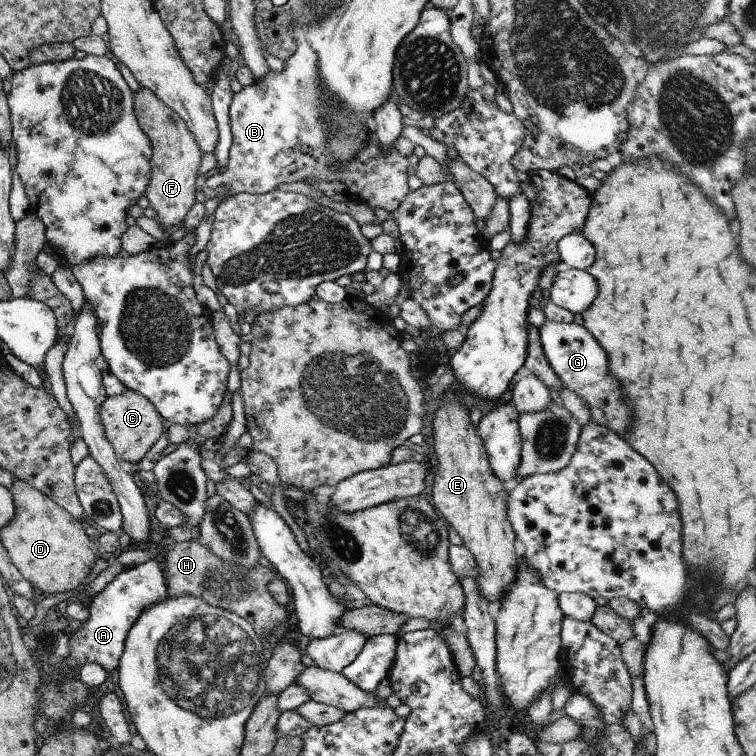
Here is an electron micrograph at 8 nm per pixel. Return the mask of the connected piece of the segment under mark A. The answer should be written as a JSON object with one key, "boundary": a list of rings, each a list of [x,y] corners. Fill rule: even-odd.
{"boundary":[[[161,554],[141,565],[128,566],[106,588],[90,597],[90,618],[74,632],[74,636],[70,636],[70,654],[66,658],[68,666],[74,665],[75,662],[81,664],[80,666],[86,662],[95,662],[108,672],[117,668],[132,625],[153,604],[161,603],[170,597],[167,593],[162,558],[164,556]]]}

